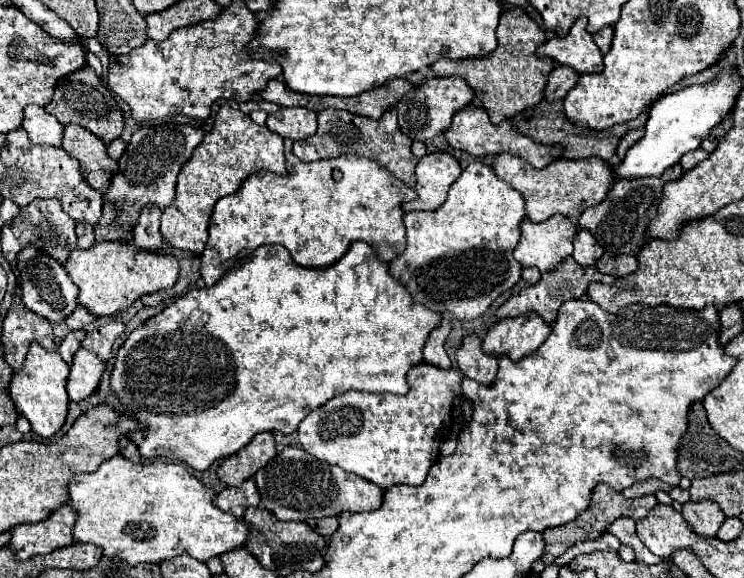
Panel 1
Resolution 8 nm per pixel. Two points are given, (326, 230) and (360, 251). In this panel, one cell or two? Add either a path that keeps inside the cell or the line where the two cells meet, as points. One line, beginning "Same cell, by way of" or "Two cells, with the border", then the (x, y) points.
Two cells, with the border (337, 260), (340, 260), (347, 253), (353, 242), (359, 240), (364, 240), (373, 245), (379, 258)

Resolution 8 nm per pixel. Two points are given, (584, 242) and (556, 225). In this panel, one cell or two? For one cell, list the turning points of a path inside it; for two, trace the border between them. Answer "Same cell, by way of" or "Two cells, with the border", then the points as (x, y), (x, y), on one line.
Two cells, with the border (572, 256), (574, 250), (573, 242), (575, 236), (578, 234), (578, 231), (580, 229)

